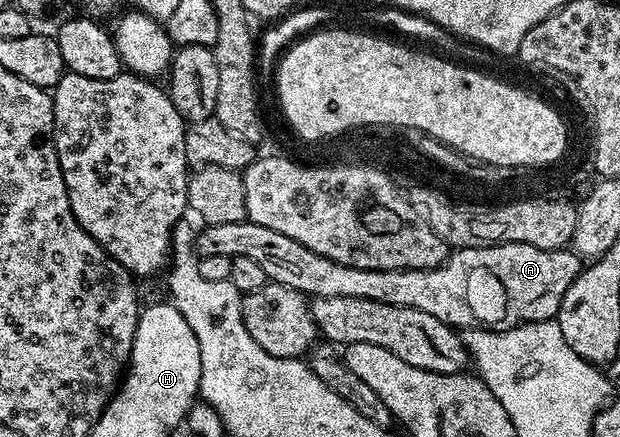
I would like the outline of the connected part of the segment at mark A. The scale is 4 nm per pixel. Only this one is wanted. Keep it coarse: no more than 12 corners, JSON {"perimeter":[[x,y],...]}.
{"perimeter":[[247,220],[199,257],[250,256],[305,296],[418,308],[453,328],[555,319],[571,248],[461,246],[429,270],[338,264]]}

